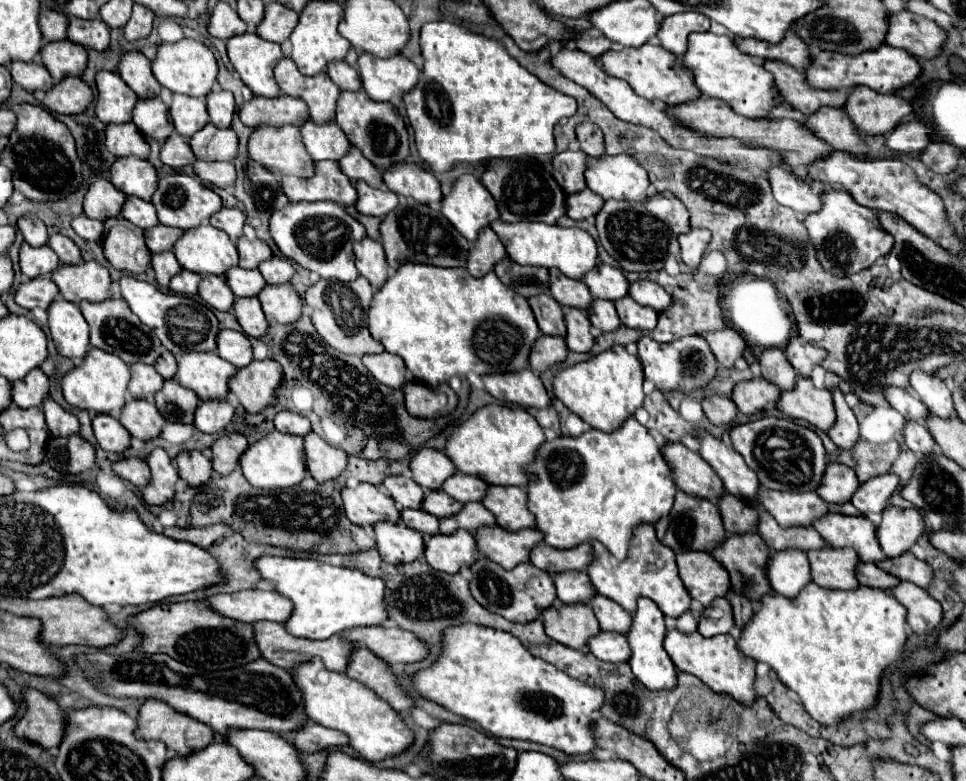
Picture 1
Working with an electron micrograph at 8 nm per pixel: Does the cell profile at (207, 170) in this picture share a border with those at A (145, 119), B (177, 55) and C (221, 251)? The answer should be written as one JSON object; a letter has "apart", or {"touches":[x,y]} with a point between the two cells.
{"A":"apart","B":"apart","C":"apart"}

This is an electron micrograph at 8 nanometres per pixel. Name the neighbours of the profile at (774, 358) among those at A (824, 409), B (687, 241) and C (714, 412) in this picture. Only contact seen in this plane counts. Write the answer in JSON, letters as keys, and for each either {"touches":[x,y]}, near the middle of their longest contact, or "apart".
{"A":{"touches":[793,388]},"B":"apart","C":"apart"}

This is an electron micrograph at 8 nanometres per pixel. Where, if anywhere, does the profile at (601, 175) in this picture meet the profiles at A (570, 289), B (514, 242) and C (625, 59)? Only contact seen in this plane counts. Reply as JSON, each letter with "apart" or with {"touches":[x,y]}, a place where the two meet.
{"A":"apart","B":"apart","C":"apart"}

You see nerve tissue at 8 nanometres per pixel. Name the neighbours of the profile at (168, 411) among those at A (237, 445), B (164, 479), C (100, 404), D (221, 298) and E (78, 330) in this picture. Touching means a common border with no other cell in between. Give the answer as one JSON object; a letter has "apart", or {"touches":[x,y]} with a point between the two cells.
{"A":"apart","B":"apart","C":"apart","D":"apart","E":"apart"}

